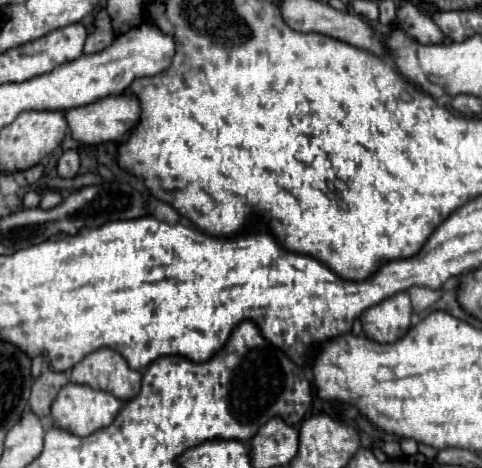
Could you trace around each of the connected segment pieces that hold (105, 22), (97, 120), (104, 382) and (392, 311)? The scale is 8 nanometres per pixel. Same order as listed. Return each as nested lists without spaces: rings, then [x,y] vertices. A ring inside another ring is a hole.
[[[98,8],[96,18],[94,18],[94,32],[88,34],[84,52],[92,54],[92,52],[98,52],[98,50],[104,50],[116,38],[118,38],[118,34],[112,30],[112,18],[108,16],[108,12],[104,8]]]
[[[106,96],[100,98],[92,104],[70,108],[64,112],[66,122],[70,126],[70,134],[74,140],[84,142],[84,144],[102,144],[110,140],[122,140],[136,124],[140,118],[140,106],[134,96]]]
[[[100,348],[72,368],[70,382],[112,392],[120,400],[132,400],[140,392],[142,374],[132,370],[116,350]]]
[[[406,292],[390,296],[362,314],[364,334],[376,342],[396,342],[412,328],[412,304]]]

